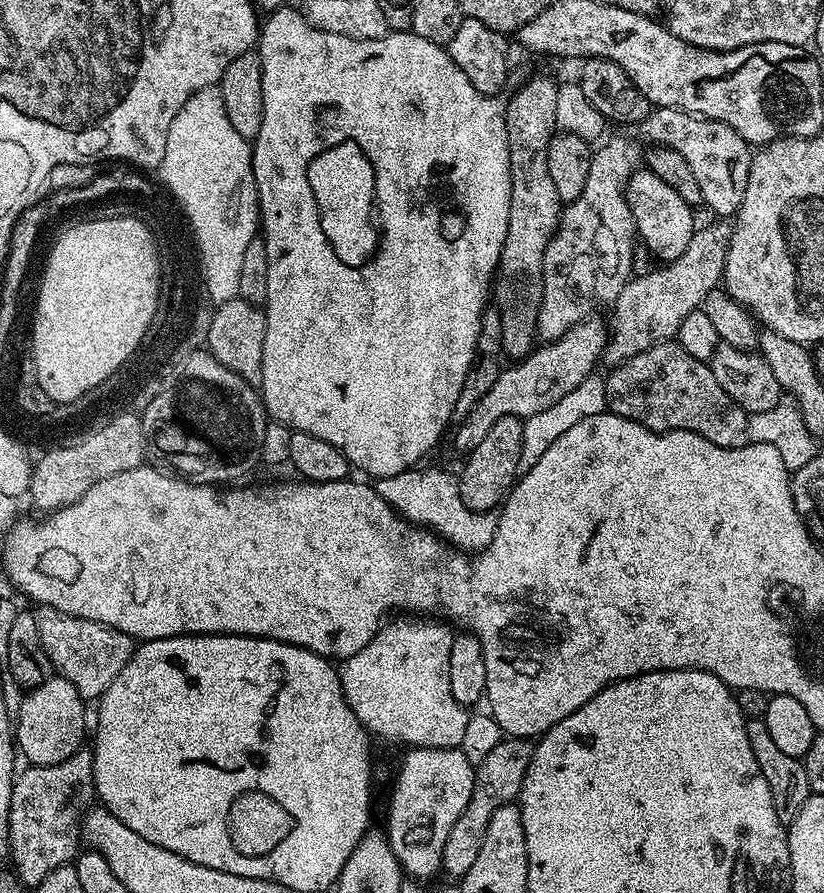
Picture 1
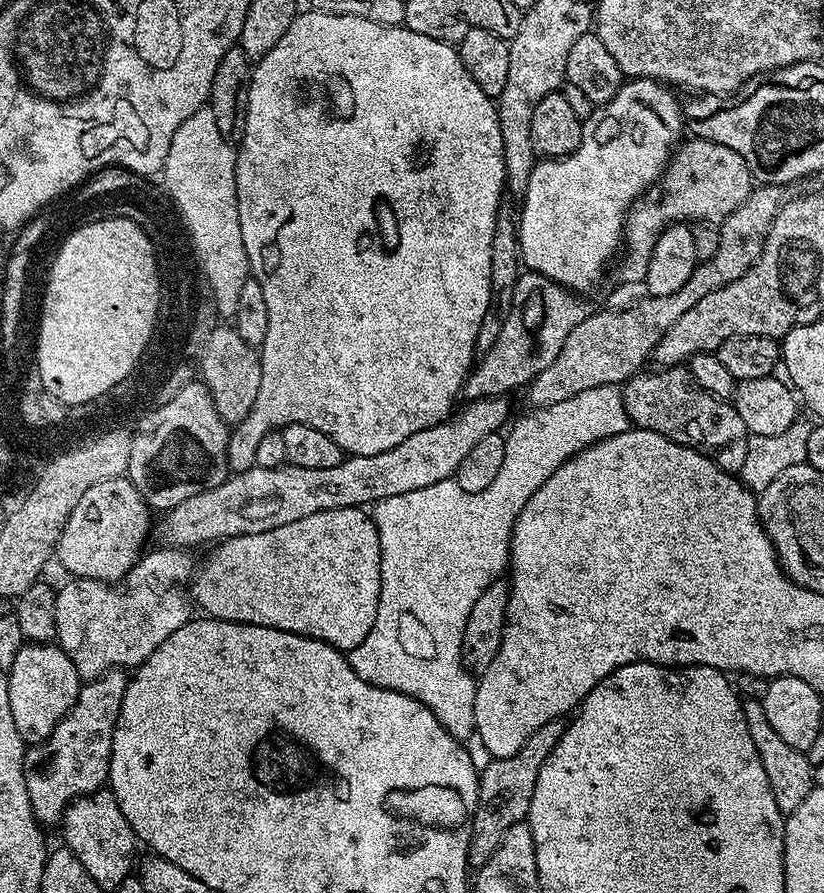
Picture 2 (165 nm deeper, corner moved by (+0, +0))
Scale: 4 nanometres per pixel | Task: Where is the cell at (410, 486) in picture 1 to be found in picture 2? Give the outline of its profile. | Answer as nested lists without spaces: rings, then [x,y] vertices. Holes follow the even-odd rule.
[[[614,384],[594,386],[591,390],[582,390],[582,394],[574,394],[574,398],[566,398],[566,402],[554,402],[545,408],[533,407],[528,411],[532,412],[526,413],[516,425],[514,425],[515,423],[511,425],[512,433],[507,433],[504,441],[506,458],[502,458],[498,478],[494,478],[494,482],[490,482],[490,486],[486,486],[486,490],[482,490],[478,494],[470,494],[466,490],[462,490],[462,486],[458,486],[455,479],[443,480],[434,482],[434,486],[422,486],[422,490],[410,490],[410,494],[394,494],[394,498],[382,498],[370,512],[373,522],[376,523],[380,539],[380,597],[376,607],[376,617],[370,626],[370,634],[366,634],[366,638],[362,638],[358,647],[347,653],[348,664],[354,670],[354,674],[358,674],[358,678],[362,678],[367,684],[401,692],[422,702],[434,714],[434,718],[438,718],[438,722],[442,722],[445,730],[454,739],[461,742],[473,739],[476,730],[474,698],[476,697],[477,681],[474,679],[473,673],[469,672],[462,662],[462,634],[466,630],[466,618],[470,618],[470,610],[474,607],[474,602],[478,602],[482,590],[486,590],[486,586],[490,586],[495,580],[499,580],[505,575],[510,564],[512,531],[518,514],[522,514],[522,506],[526,506],[526,502],[530,502],[530,498],[538,490],[538,486],[542,486],[542,482],[546,482],[546,478],[550,478],[550,474],[554,474],[554,470],[558,470],[570,458],[574,458],[581,450],[589,448],[591,444],[610,438],[614,434],[627,432],[630,427],[624,405],[624,393]]]

